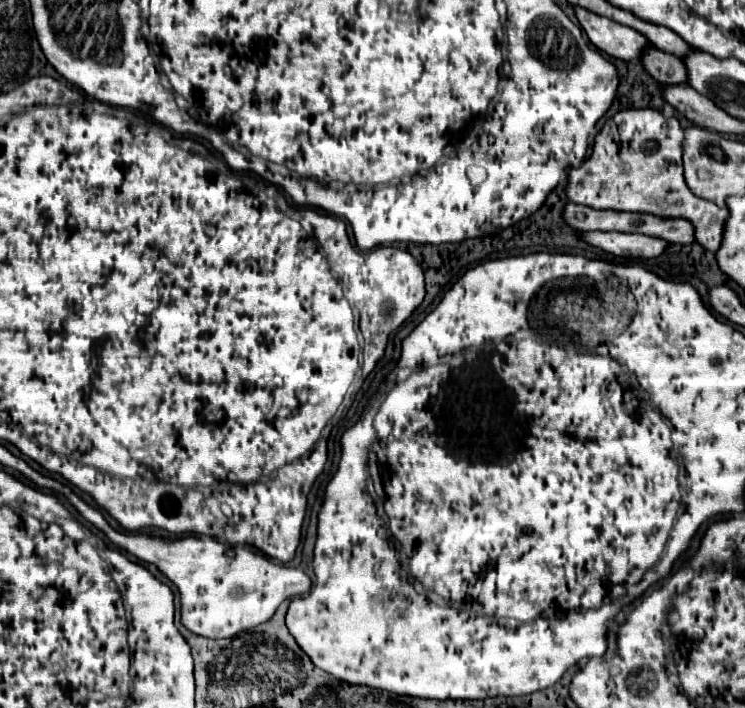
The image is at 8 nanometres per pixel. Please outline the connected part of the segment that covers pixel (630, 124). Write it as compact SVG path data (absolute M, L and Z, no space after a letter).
M627 108L613 116L617 132L611 130L611 120L599 130L593 142L593 152L579 168L571 168L565 194L569 202L585 204L595 210L625 210L647 212L663 218L685 218L695 228L695 242L707 250L717 250L721 244L727 208L719 208L709 200L697 198L685 184L681 142L683 128L675 116L667 118L651 108Z

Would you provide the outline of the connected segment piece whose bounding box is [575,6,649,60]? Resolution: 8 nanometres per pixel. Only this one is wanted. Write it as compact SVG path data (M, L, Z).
M577 6L575 16L581 28L587 32L591 44L613 58L633 60L641 56L645 46L649 46L647 38L637 34L637 30L629 30L627 26L611 22L609 18L601 18L585 8Z

